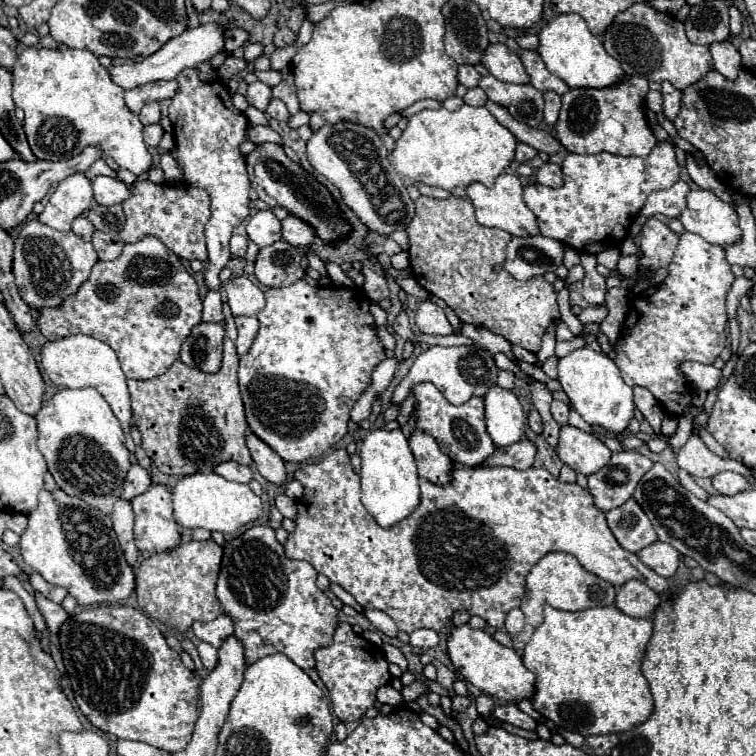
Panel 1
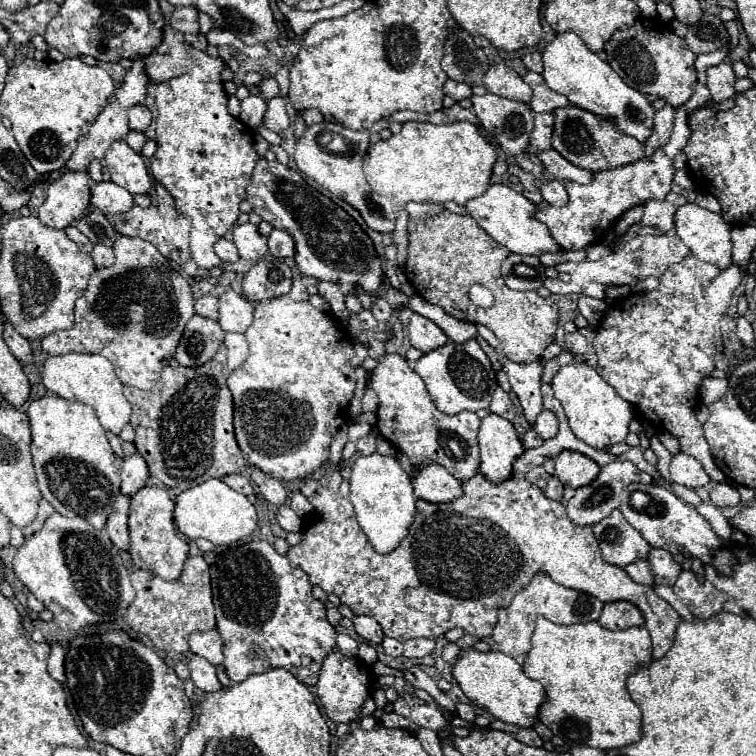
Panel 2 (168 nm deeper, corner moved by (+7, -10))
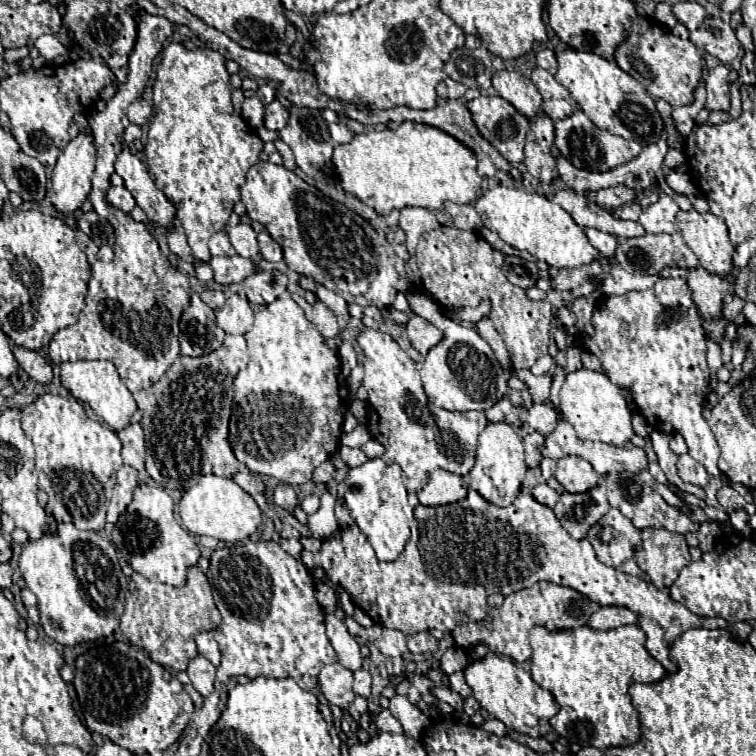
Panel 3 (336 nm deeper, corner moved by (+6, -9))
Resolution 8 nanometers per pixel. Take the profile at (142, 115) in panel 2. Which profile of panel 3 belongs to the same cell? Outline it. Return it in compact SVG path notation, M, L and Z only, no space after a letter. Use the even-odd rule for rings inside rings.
M143 97L137 99L137 101L133 101L127 107L127 117L135 125L145 125L151 119L151 115L153 115L153 109L151 109L151 105Z

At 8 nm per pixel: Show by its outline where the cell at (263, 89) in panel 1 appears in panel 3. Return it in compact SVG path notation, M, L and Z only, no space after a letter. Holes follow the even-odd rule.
M257 95L245 99L243 109L241 109L241 115L247 121L247 125L251 125L255 129L261 127L263 125L263 113L265 113L265 105L261 103L261 99Z

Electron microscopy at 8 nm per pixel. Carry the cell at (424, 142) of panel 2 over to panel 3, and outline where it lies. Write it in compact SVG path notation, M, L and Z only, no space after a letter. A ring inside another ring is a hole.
M413 121L401 123L395 131L383 129L353 135L353 141L333 149L331 163L333 167L323 171L335 177L335 185L383 217L403 207L439 209L443 201L475 203L483 181L475 171L473 153L463 143L441 129Z

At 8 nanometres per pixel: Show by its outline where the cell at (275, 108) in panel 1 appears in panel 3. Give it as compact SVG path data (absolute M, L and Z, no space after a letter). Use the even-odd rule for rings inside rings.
M273 101L271 105L265 107L265 127L267 129L279 131L287 125L287 119L289 119L289 113L279 101Z

